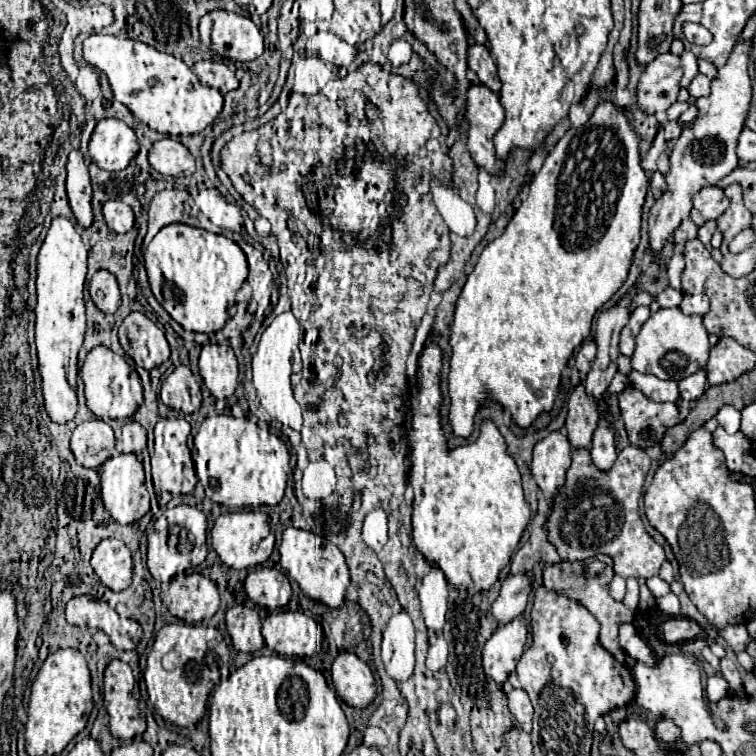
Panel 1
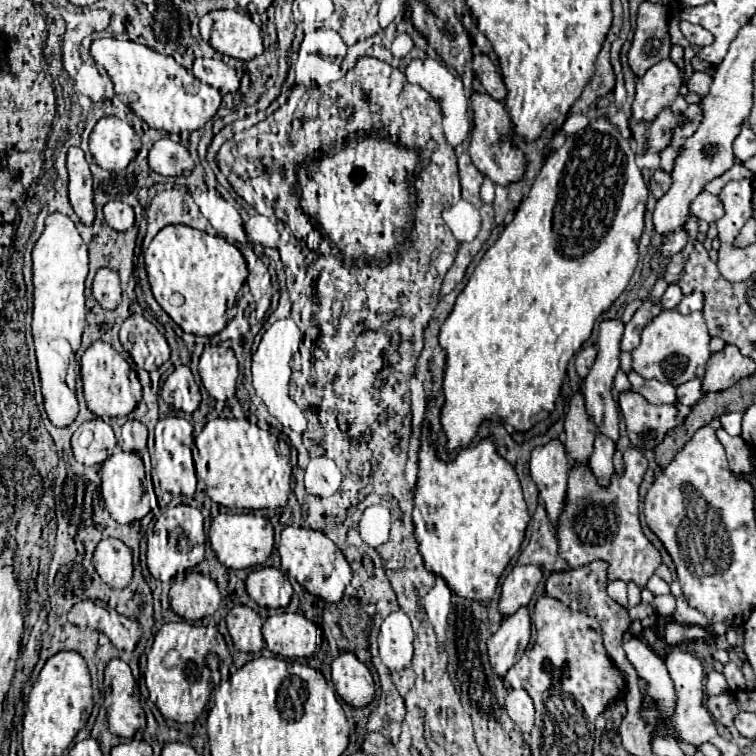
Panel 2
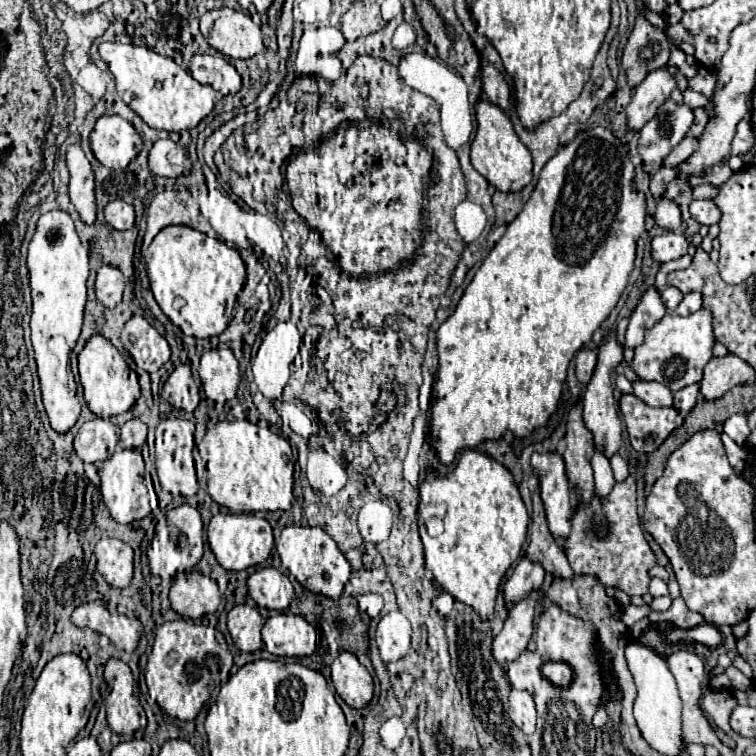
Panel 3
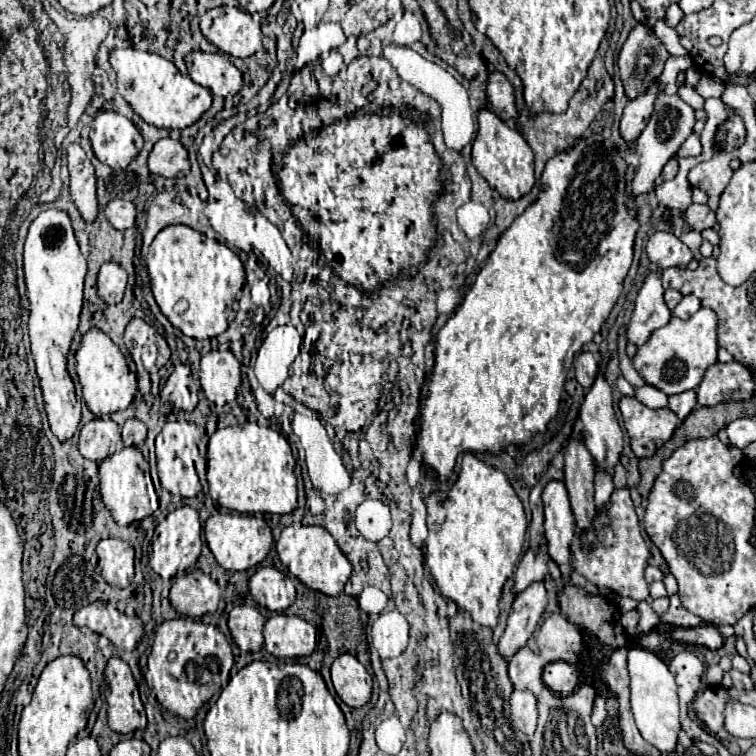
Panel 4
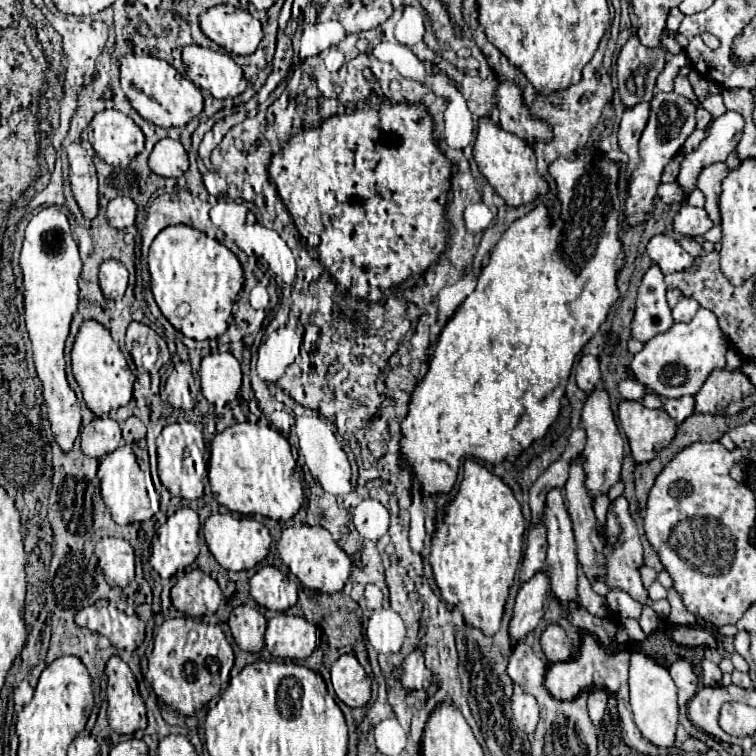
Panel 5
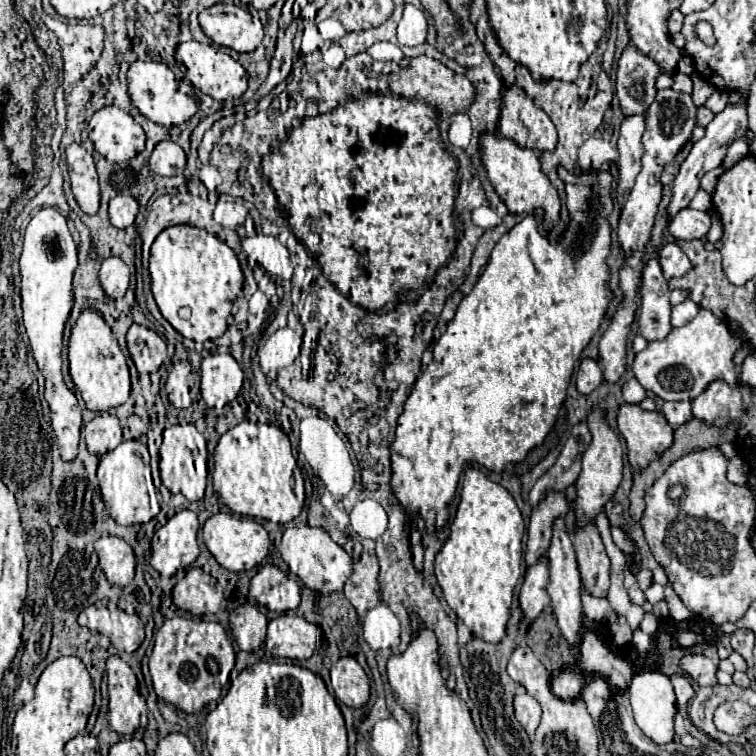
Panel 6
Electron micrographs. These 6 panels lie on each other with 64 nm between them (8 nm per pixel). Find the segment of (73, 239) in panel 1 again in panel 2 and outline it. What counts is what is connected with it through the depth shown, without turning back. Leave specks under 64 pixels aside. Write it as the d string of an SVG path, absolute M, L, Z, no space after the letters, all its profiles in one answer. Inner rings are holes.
M60 212L46 216L44 232L32 250L32 276L34 276L34 314L32 338L36 346L38 372L42 382L42 396L48 420L58 426L70 426L78 416L78 400L74 390L66 386L66 370L72 358L72 344L80 344L86 322L86 296L84 280L88 276L88 248L82 242L74 222Z

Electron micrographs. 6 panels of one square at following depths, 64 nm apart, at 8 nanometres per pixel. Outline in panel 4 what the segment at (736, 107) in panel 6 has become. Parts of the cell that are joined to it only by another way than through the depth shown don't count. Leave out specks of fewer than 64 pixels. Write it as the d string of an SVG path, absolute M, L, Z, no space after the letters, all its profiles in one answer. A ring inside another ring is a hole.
M732 114L728 116L720 126L718 126L718 132L712 140L712 150L716 154L720 152L732 152L734 148L738 148L742 142L744 142L744 122L740 116Z

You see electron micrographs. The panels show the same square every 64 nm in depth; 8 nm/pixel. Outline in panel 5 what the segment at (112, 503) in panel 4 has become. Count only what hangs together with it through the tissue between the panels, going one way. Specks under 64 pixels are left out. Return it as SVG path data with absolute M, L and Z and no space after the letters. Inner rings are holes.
M124 444L106 454L98 466L98 478L102 500L116 524L126 526L132 522L144 522L159 511L160 497L152 481L149 456L138 444Z

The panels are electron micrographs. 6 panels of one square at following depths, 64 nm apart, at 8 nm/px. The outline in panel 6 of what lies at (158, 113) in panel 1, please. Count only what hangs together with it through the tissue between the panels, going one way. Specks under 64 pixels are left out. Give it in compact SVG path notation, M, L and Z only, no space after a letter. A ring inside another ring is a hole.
M136 60L128 70L128 92L134 102L134 106L152 122L162 126L174 126L190 120L200 106L200 100L194 92L194 88L184 82L176 80L174 72L160 62L140 62Z

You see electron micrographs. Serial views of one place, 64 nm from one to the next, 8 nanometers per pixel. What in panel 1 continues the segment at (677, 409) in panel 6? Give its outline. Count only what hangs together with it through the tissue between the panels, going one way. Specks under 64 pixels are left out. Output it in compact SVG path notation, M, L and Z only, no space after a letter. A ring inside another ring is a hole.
M696 372L696 374L680 380L678 388L680 388L680 398L682 400L686 400L686 402L698 400L706 392L706 388L708 388L706 372Z

